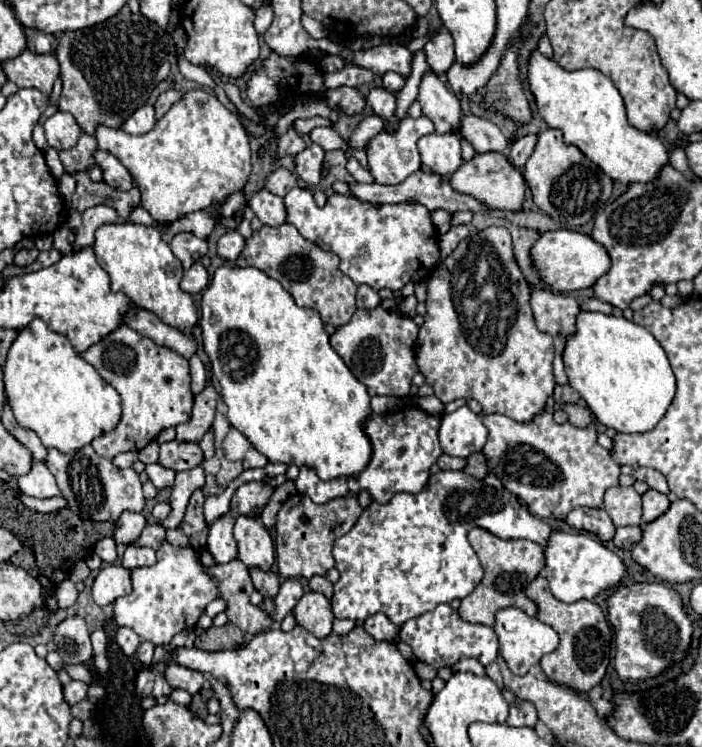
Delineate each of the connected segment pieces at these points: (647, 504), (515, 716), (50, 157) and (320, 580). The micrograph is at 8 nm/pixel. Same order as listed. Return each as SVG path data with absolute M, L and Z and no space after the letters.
M647 490L643 494L643 524L653 522L655 518L659 518L661 514L667 512L669 508L669 498L657 490Z
M515 700L511 704L509 718L507 718L509 726L531 726L533 728L535 722L537 722L537 712L535 712L535 706L531 702Z
M49 148L49 150L45 152L45 158L47 158L47 164L49 164L53 176L55 176L55 178L61 178L61 176L65 174L65 168L63 168L63 164L61 164L61 160L59 160L57 150L55 150L55 148Z
M311 576L311 578L309 578L309 588L315 590L315 592L325 594L327 598L333 596L333 584L331 584L325 576Z

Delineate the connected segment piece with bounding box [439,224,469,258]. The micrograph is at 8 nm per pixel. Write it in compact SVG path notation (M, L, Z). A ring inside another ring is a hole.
M461 224L461 226L453 226L447 234L443 234L443 236L439 238L441 258L447 258L447 256L453 252L453 248L455 248L467 234L469 234L469 230L467 230L465 224Z

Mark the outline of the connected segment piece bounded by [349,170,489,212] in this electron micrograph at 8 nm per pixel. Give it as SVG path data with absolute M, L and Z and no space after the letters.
M417 170L415 174L411 174L405 182L401 184L395 184L395 186L383 186L383 184L361 184L361 182L351 182L349 184L349 190L355 198L359 200L365 200L365 202L385 202L385 204L399 204L399 202L419 202L423 206L427 206L429 212L437 210L437 208L443 208L443 210L449 210L449 212L457 212L457 210L471 210L471 212L479 212L479 210L487 210L487 204L475 200L473 196L467 196L467 194L461 194L461 192L455 192L449 184L449 178L447 176L439 176L439 174L431 174L427 170Z

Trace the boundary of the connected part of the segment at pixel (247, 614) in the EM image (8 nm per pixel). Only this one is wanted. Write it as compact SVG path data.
M235 558L219 566L203 566L203 570L215 580L215 584L219 584L221 600L227 602L225 614L229 622L235 622L243 632L249 634L259 634L271 628L273 620L269 618L269 614L249 602L253 584L247 566L241 560Z

